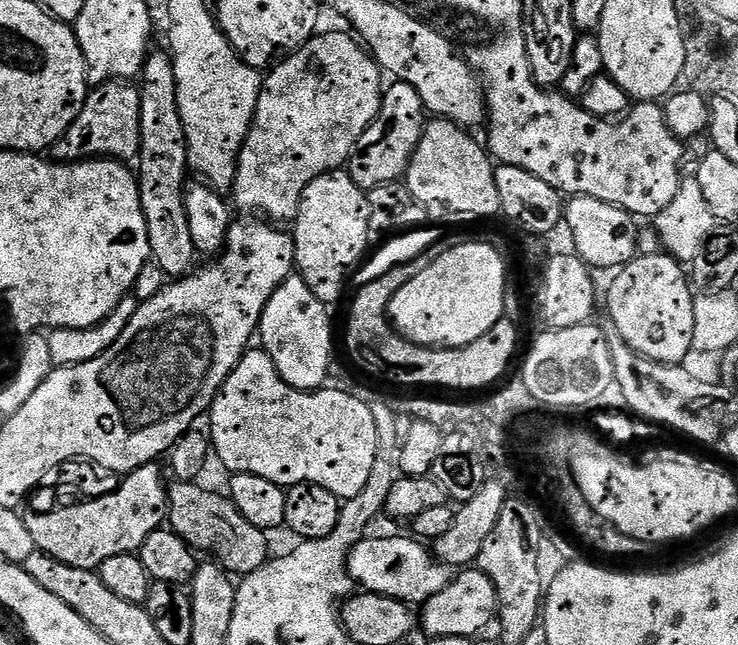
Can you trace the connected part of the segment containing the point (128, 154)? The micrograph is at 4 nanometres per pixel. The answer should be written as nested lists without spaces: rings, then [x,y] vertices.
[[[110,80],[107,84],[95,85],[89,91],[78,118],[74,118],[66,134],[62,134],[59,142],[52,145],[50,152],[60,162],[97,158],[132,162],[140,155],[141,142],[139,87],[132,82]]]

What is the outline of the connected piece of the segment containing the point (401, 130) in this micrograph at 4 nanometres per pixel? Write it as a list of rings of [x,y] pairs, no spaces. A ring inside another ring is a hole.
[[[392,82],[389,88],[387,85],[380,97],[380,109],[374,122],[364,131],[362,138],[358,138],[356,149],[348,159],[348,176],[365,190],[400,180],[408,171],[408,164],[424,133],[425,123],[426,109],[422,98],[418,98],[418,90],[399,82]]]

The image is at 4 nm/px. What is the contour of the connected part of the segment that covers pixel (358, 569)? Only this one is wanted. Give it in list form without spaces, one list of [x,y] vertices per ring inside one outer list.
[[[411,535],[371,536],[358,541],[348,555],[348,573],[352,583],[363,591],[402,600],[409,606],[423,606],[454,578],[453,569],[444,561],[437,560],[427,543]]]

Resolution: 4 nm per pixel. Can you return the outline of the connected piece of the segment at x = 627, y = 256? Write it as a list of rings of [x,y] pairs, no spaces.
[[[573,196],[564,209],[566,228],[572,231],[572,244],[575,255],[579,256],[589,268],[612,268],[619,270],[638,255],[636,247],[640,244],[640,232],[636,229],[637,217],[613,204],[602,202],[589,196]]]

